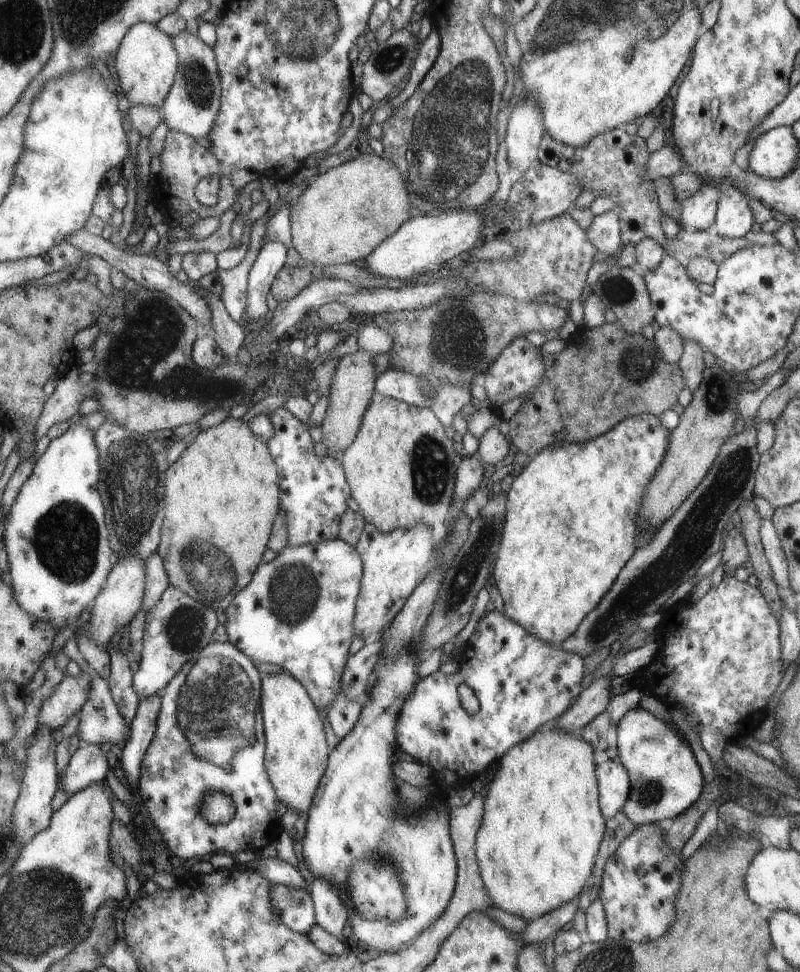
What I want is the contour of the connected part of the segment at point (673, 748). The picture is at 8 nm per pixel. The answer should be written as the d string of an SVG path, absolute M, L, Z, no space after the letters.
M637 705L635 708L627 710L615 725L617 760L625 768L629 782L631 782L629 796L621 807L621 811L634 826L657 823L663 818L673 819L675 816L681 815L699 798L701 788L704 786L699 766L697 766L691 750L661 720L663 719L656 718L650 712Z

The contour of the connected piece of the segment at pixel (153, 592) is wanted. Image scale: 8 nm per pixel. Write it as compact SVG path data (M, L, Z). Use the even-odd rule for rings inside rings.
M153 552L146 560L146 583L142 597L142 608L145 614L159 601L168 585L167 576L158 552Z

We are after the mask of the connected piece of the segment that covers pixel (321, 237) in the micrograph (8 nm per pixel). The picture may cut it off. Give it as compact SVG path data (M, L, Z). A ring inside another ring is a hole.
M361 154L355 159L350 159L344 163L328 163L321 172L308 181L307 186L302 190L302 193L291 202L288 206L288 222L290 223L290 236L292 247L297 251L297 254L305 261L312 263L319 269L327 269L334 265L347 265L355 262L355 260L365 259L371 252L375 251L380 243L383 243L389 236L394 235L396 231L409 218L409 202L407 200L407 192L403 186L402 176L395 166L390 161L382 160L381 156L375 154Z

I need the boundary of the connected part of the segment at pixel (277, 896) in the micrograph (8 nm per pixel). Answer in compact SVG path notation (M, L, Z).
M274 884L270 890L271 908L292 931L307 934L314 924L314 908L307 890Z

